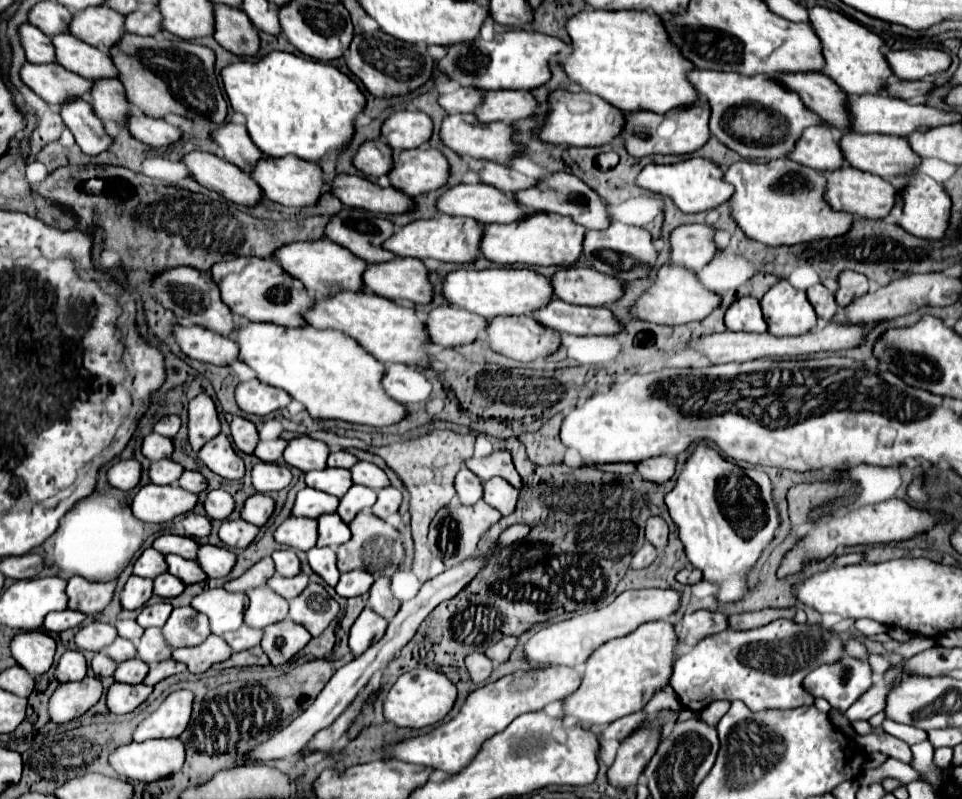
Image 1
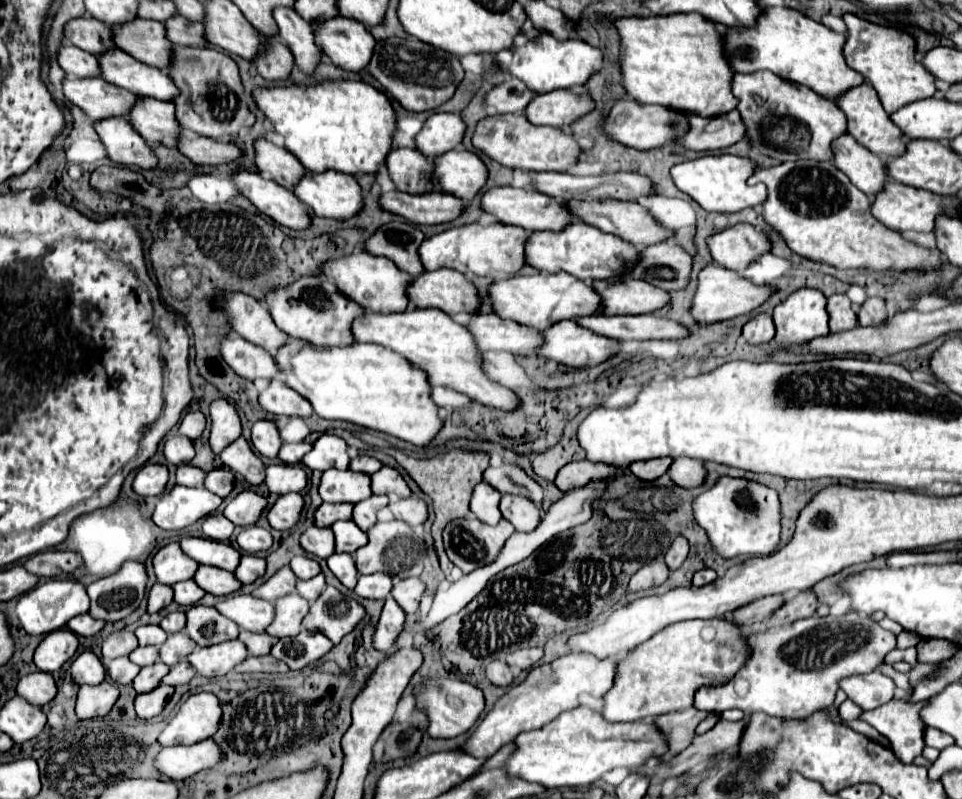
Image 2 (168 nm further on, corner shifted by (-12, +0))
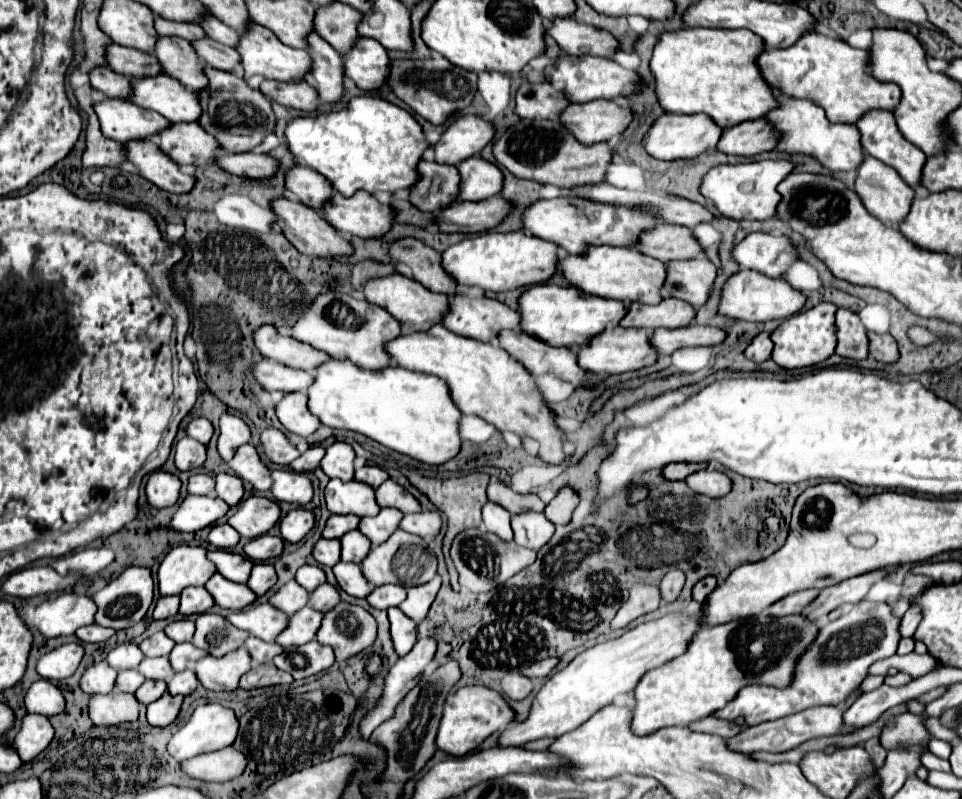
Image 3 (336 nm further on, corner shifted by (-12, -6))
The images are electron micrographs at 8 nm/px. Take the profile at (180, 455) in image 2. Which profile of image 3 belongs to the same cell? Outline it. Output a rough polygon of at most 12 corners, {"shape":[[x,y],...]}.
{"shape":[[185,436],[177,442],[175,464],[179,470],[201,468],[207,448]]}

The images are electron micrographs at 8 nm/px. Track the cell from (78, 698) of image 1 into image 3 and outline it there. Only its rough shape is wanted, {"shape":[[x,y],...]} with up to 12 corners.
{"shape":[[93,694],[95,726],[119,726],[139,718],[133,694]]}

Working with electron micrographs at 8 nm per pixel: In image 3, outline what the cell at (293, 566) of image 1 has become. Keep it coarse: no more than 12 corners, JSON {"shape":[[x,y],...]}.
{"shape":[[301,566],[297,580],[307,592],[325,582],[319,566]]}

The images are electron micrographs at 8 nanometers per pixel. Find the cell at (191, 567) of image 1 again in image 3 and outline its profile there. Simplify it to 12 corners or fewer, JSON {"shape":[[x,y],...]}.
{"shape":[[215,574],[207,592],[215,604],[241,610],[257,600],[245,584]]}

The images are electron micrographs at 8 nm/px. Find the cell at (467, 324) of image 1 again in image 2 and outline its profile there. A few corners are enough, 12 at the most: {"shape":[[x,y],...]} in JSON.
{"shape":[[471,314],[467,330],[481,352],[531,356],[535,328],[497,314]]}

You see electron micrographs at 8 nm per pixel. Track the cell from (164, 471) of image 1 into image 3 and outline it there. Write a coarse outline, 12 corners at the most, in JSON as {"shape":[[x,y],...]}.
{"shape":[[205,474],[189,478],[189,494],[215,494],[215,478]]}

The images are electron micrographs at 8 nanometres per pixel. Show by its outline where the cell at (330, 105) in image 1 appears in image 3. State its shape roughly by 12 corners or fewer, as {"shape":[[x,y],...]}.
{"shape":[[375,96],[295,118],[297,162],[343,196],[419,182],[431,146]]}

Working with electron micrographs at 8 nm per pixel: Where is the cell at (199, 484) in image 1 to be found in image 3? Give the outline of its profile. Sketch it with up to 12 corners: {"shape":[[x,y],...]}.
{"shape":[[235,474],[215,476],[215,494],[229,506],[241,502],[245,490]]}

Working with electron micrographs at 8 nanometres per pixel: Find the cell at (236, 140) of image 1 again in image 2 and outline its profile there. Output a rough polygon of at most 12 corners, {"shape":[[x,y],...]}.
{"shape":[[265,138],[253,142],[255,166],[291,190],[307,172],[289,150]]}

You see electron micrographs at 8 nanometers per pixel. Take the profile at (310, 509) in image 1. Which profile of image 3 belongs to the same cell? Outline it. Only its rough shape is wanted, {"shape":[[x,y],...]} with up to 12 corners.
{"shape":[[333,514],[323,538],[341,538],[359,528],[359,516]]}

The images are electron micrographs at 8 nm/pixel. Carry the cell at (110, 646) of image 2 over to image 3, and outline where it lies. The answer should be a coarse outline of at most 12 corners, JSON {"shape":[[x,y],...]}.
{"shape":[[135,644],[113,648],[107,656],[117,670],[137,668],[143,652]]}

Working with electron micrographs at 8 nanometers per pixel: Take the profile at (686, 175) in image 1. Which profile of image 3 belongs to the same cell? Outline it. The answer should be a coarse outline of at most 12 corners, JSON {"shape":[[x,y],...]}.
{"shape":[[789,160],[725,164],[701,194],[733,220],[775,218]]}

